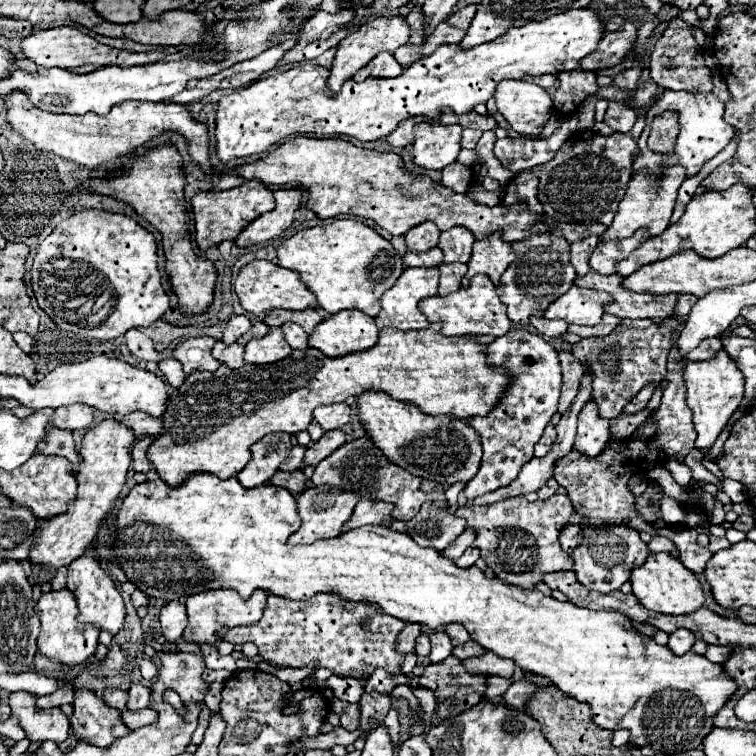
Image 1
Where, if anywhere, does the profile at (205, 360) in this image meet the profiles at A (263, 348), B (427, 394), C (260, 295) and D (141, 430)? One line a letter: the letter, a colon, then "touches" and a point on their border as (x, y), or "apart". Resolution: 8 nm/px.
A: apart
B: touches (204, 370)
C: apart
D: apart

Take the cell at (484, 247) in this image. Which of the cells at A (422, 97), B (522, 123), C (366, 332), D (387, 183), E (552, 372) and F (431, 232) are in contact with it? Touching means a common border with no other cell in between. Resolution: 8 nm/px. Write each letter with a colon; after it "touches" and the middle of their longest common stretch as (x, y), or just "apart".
A: apart
B: apart
C: apart
D: touches (492, 234)
E: apart
F: apart

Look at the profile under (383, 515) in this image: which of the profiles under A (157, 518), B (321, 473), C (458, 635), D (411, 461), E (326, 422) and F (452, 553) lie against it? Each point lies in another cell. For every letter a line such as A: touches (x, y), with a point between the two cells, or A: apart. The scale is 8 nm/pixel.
A: touches (365, 525)
B: touches (382, 501)
C: apart
D: apart
E: apart
F: apart

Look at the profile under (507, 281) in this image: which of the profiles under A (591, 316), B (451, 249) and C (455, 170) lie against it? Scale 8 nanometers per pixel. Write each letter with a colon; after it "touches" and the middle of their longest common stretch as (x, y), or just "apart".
A: touches (556, 299)
B: apart
C: apart

